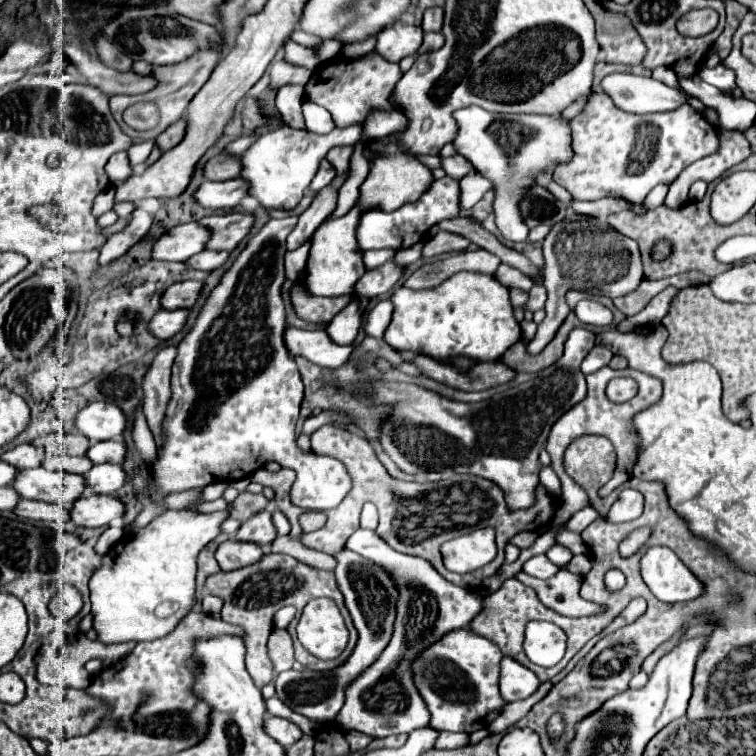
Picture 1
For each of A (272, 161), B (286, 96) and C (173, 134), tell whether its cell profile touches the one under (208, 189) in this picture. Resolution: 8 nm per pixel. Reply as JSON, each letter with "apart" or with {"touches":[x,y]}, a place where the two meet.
{"A":{"touches":[246,182]},"B":"apart","C":"apart"}

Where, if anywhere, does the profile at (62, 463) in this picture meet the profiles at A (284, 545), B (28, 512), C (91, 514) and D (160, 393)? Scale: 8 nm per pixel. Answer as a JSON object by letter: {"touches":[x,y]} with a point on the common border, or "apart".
{"A":"apart","B":"apart","C":"apart","D":"apart"}

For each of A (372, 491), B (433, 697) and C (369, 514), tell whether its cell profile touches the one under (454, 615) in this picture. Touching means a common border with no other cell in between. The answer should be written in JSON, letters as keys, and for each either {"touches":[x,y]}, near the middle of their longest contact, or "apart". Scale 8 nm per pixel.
{"A":{"touches":[425,559]},"B":{"touches":[412,675]},"C":{"touches":[367,528]}}

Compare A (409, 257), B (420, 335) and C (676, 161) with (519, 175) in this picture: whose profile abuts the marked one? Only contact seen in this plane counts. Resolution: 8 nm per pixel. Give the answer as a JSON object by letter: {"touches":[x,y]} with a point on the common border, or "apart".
{"A":"apart","B":"apart","C":{"touches":[570,146]}}

